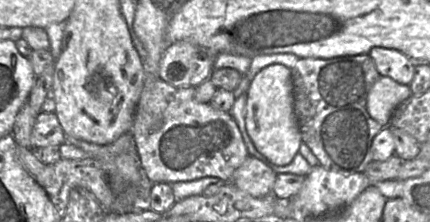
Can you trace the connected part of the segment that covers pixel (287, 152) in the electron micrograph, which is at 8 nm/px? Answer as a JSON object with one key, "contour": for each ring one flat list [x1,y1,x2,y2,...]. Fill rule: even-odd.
{"contour":[[273,64,259,71,247,90,245,127,256,149,277,166,288,165,299,151,301,133,294,112,291,70]]}

